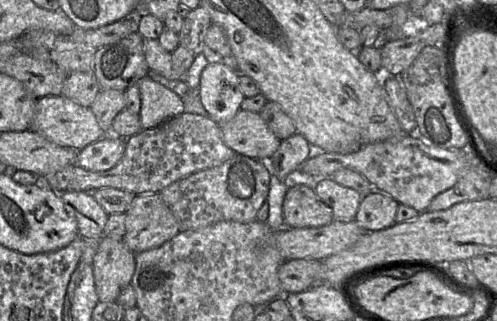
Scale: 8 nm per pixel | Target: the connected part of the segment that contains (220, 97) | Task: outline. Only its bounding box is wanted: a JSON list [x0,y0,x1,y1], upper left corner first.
[197,63,245,125]

